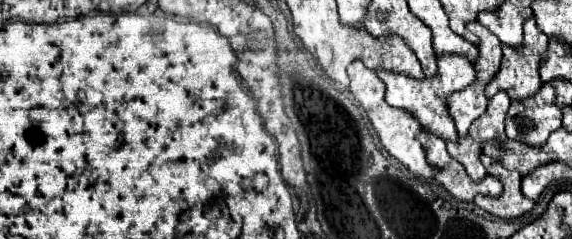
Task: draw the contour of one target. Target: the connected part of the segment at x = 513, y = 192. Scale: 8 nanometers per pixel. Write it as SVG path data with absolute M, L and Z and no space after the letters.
M482 153L480 159L482 159L482 165L486 167L486 171L490 175L494 175L504 185L504 193L502 193L500 199L478 195L474 199L474 203L478 207L482 207L484 211L488 211L490 215L500 217L500 219L516 219L516 217L522 217L528 211L532 211L534 201L532 199L526 199L522 195L522 191L520 191L522 177L518 175L518 171L504 169L496 159L492 159L492 157L484 155L484 153Z

